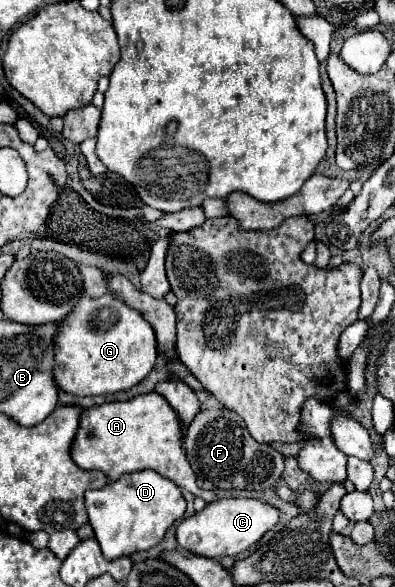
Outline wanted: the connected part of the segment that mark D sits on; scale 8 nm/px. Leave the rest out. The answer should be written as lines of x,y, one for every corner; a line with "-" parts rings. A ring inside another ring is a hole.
152,470
120,476
100,490
88,490
84,498
90,524
106,560
150,550
164,538
166,530
174,522
182,520
186,512
186,502
180,488
172,480

